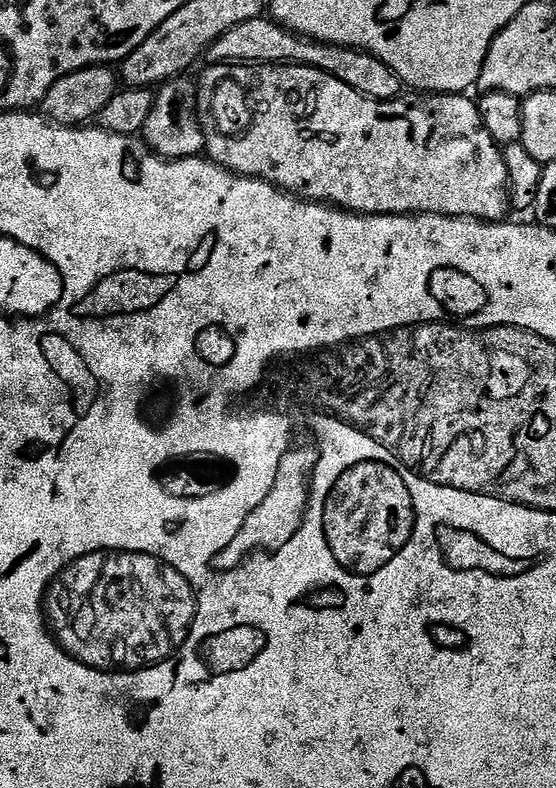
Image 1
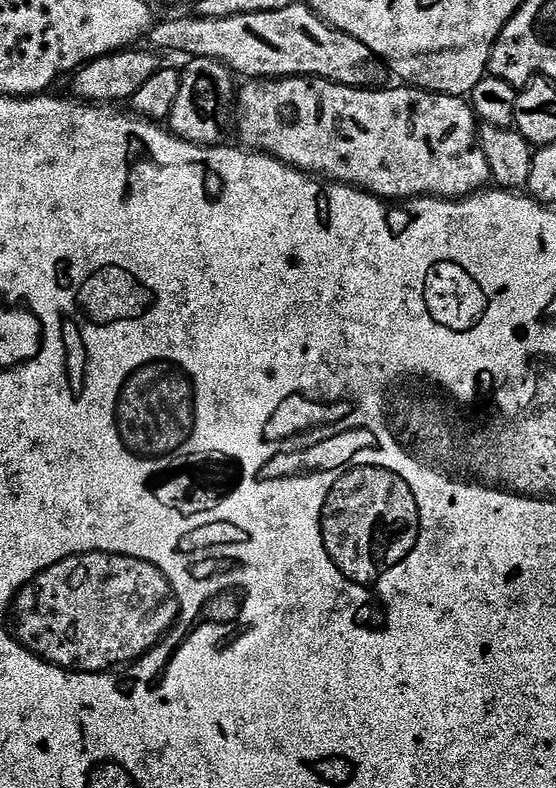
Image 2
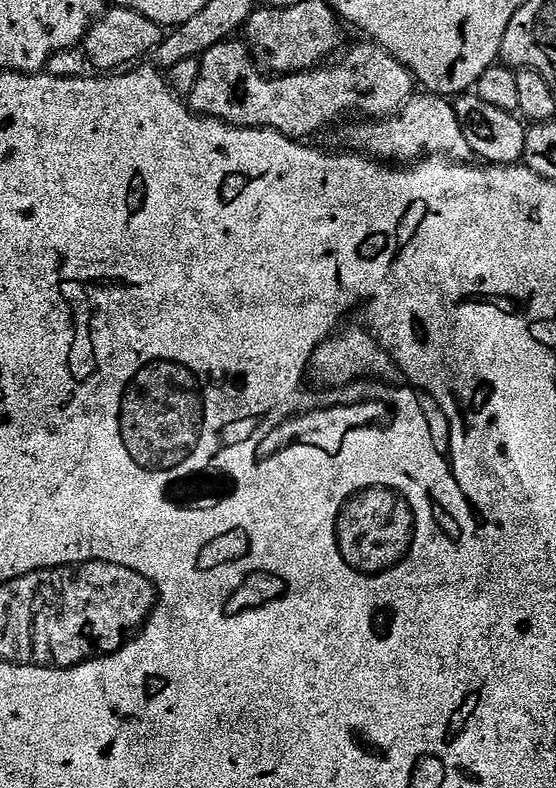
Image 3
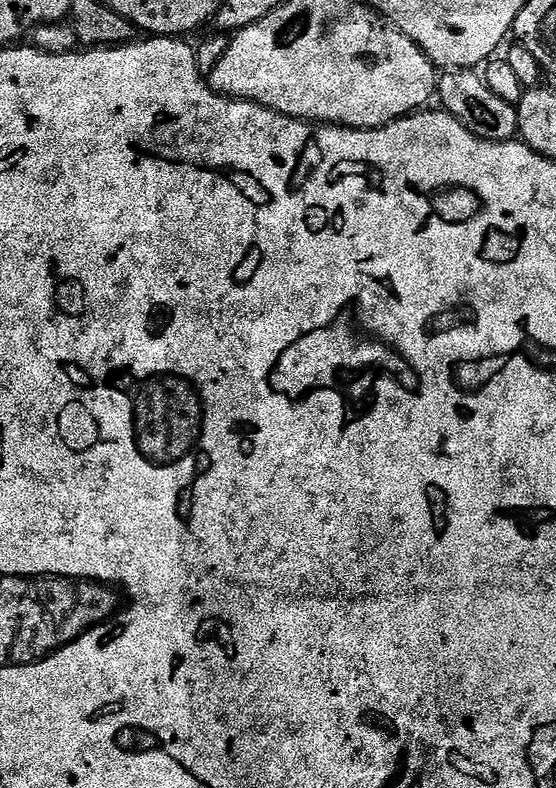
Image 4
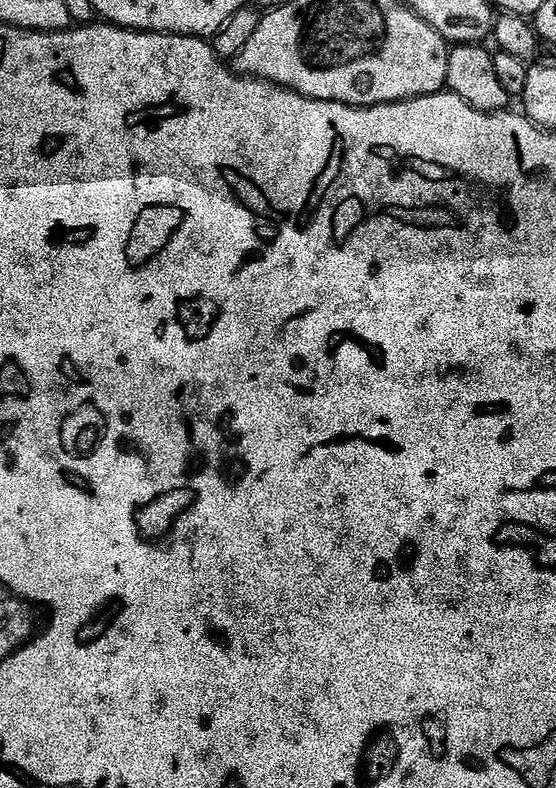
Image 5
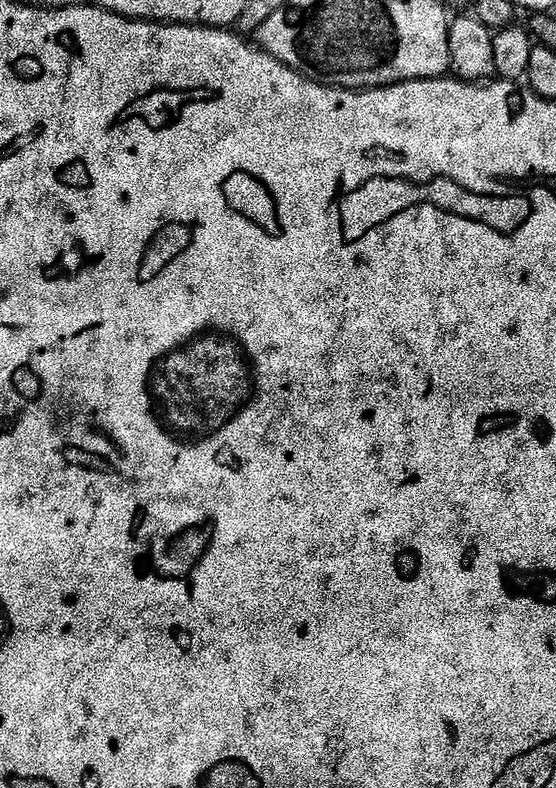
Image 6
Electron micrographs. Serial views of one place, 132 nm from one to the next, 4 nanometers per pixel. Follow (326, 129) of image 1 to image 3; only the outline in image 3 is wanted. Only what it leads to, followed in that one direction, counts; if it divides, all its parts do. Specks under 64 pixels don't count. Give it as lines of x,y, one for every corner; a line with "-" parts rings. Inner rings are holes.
414,94
401,106
398,114
383,118
368,118
356,122
352,128
352,144
357,153
373,157
381,162
415,162
429,156
447,156
457,162
473,159
466,138
462,138
462,126
458,126
458,114
451,99
431,94

